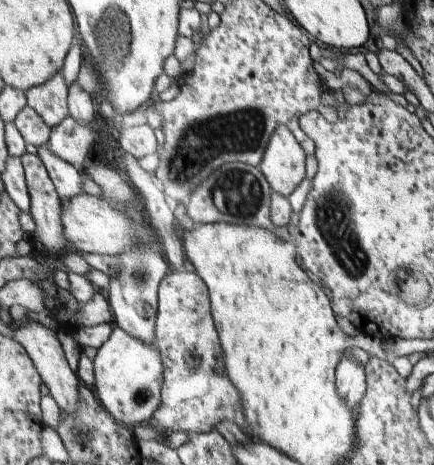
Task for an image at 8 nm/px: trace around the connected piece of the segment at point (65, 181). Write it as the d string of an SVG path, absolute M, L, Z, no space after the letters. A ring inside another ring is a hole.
M46 145L37 148L38 155L43 165L45 165L60 202L67 204L73 197L82 195L84 193L82 187L84 175L81 170L47 150Z

